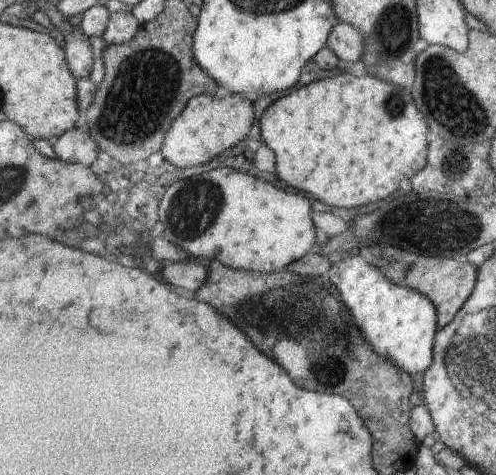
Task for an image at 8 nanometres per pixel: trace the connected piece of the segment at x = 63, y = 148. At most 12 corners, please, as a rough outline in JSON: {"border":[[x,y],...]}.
{"border":[[73,128],[53,144],[57,157],[91,167],[99,145],[89,132]]}

